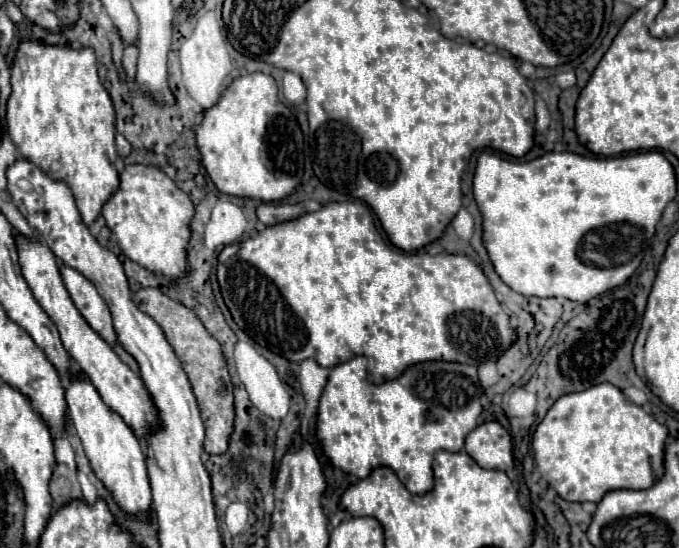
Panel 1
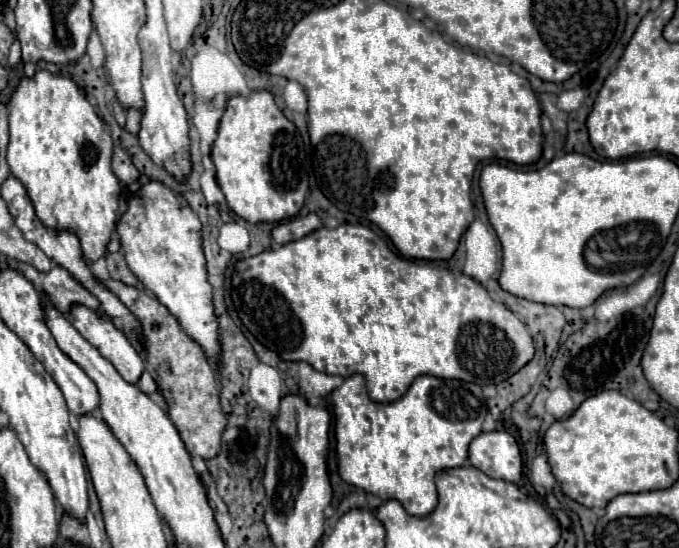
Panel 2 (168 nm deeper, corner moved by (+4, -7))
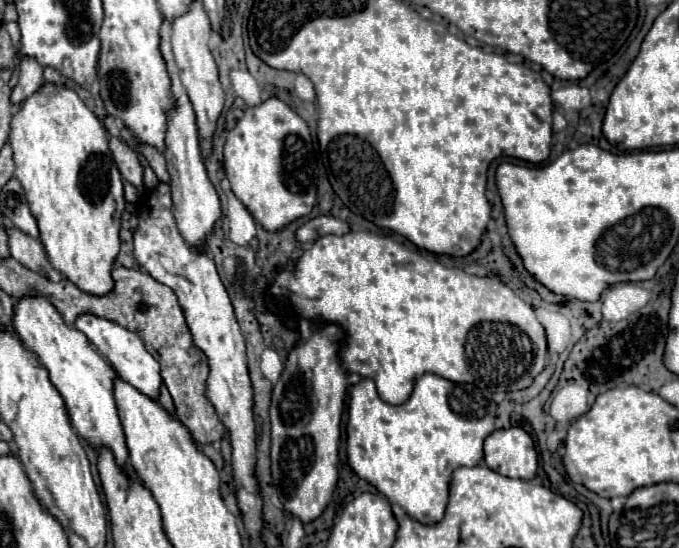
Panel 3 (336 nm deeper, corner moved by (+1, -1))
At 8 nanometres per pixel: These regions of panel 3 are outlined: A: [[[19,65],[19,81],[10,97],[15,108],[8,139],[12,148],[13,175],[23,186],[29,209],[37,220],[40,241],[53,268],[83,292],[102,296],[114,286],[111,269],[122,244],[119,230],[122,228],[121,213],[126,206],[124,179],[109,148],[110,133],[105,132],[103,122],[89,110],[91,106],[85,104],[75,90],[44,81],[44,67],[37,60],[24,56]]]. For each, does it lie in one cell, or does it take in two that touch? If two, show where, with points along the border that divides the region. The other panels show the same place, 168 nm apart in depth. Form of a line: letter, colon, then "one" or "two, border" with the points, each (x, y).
A: two, border (44, 81), (39, 88), (15, 108)

